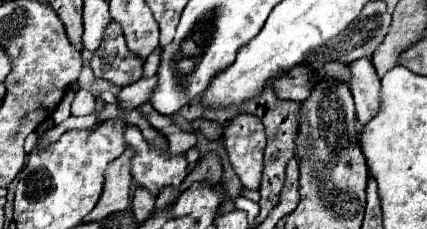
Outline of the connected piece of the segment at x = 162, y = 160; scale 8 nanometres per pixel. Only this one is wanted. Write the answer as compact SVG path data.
M128 125L124 131L124 139L128 145L136 149L132 158L131 173L140 187L150 189L154 195L160 193L166 185L180 185L186 177L186 159L182 155L170 157L168 151L150 149L144 141L138 127Z

